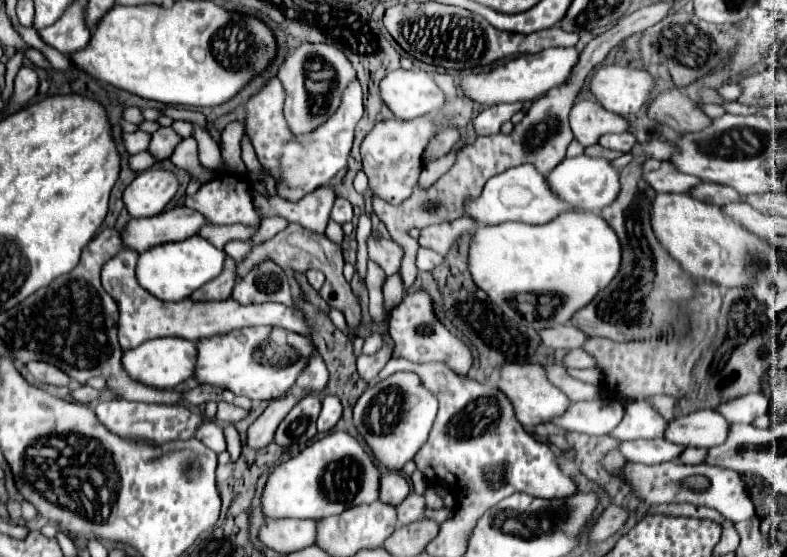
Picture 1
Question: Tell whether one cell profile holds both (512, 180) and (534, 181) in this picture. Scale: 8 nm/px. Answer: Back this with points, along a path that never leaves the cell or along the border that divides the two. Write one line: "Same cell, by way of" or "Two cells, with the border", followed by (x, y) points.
Same cell, by way of (523, 181)

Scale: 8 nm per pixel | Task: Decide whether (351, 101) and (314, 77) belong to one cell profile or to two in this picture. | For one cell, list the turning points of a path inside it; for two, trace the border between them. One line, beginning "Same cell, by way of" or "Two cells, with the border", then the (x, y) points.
Two cells, with the border (303, 135), (313, 132), (320, 124), (326, 123), (326, 120), (329, 120), (329, 117), (340, 106), (341, 97), (345, 92), (346, 86), (357, 77)

